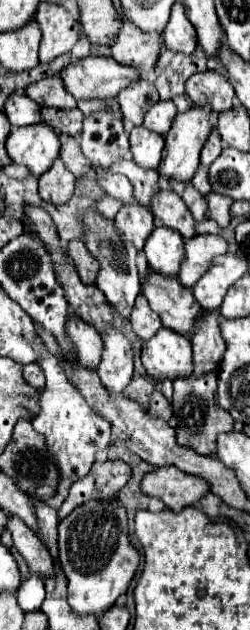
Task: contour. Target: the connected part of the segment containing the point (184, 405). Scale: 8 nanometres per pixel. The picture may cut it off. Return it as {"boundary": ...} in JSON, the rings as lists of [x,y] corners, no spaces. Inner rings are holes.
{"boundary":[[[217,373],[209,375],[189,375],[185,379],[173,381],[173,415],[179,419],[177,425],[177,443],[193,447],[201,455],[211,455],[217,449],[217,433],[231,431],[233,419],[227,415],[225,409],[217,403]]]}

